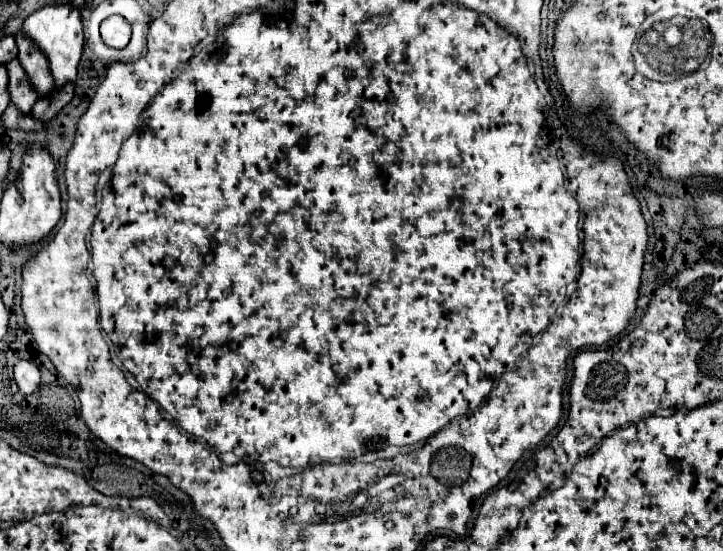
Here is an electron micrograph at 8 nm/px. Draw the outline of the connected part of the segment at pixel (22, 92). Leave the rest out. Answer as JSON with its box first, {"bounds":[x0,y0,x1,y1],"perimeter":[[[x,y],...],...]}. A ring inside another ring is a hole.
{"bounds":[7,60,37,114],"perimeter":[[[11,60],[11,64],[7,64],[7,72],[9,72],[11,104],[15,104],[19,108],[19,112],[29,114],[35,100],[37,100],[37,92],[31,88],[19,60]]]}

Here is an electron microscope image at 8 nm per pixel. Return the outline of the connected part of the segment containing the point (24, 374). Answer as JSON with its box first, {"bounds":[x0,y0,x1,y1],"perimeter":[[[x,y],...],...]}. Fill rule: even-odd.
{"bounds":[13,360,41,394],"perimeter":[[[19,360],[13,368],[13,376],[23,394],[33,394],[39,388],[41,372],[39,372],[37,364],[31,360]]]}

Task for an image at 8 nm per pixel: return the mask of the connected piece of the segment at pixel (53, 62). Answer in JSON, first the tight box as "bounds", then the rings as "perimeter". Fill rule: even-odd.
{"bounds":[23,4,83,88],"perimeter":[[[69,4],[45,6],[45,8],[33,12],[23,22],[23,34],[45,54],[51,76],[55,80],[55,88],[63,88],[63,84],[75,82],[77,64],[83,54],[83,26],[81,26],[81,16],[77,10],[73,10]]]}

